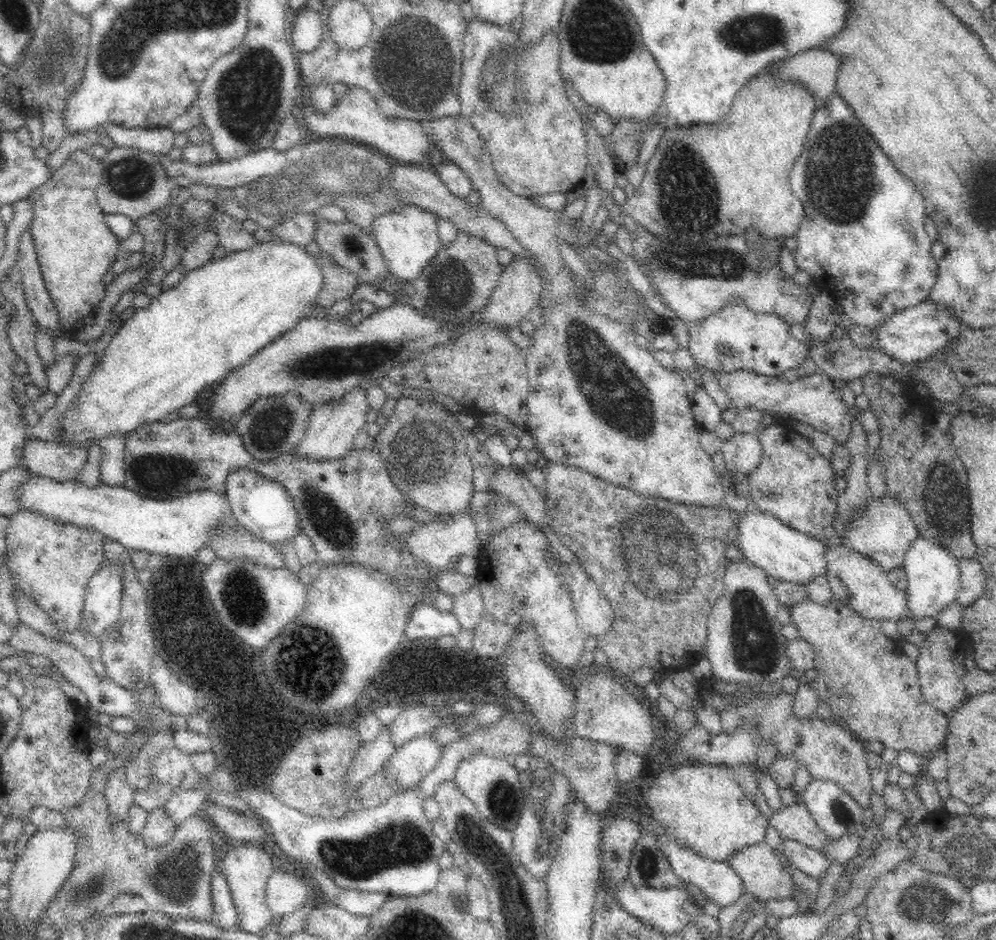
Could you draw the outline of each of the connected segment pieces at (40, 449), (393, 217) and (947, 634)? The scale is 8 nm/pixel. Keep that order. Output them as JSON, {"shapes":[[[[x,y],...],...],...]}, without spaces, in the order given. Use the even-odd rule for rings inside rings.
{"shapes":[[[[46,440],[24,441],[23,455],[30,473],[58,482],[78,480],[89,453],[80,446],[56,446]]],[[[420,207],[400,208],[396,214],[382,214],[374,222],[374,241],[385,258],[386,266],[391,276],[399,282],[410,284],[416,282],[428,266],[438,256],[439,236],[437,233],[437,222],[439,219],[432,213]]],[[[936,624],[931,632],[919,645],[918,680],[924,700],[936,712],[950,718],[962,704],[970,699],[964,684],[965,658],[964,648],[958,642],[958,631]]]]}

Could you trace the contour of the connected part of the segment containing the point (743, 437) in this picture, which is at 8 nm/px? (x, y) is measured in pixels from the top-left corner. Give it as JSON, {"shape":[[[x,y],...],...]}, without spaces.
{"shape":[[[735,433],[723,441],[721,453],[730,475],[736,473],[749,478],[761,462],[761,444],[755,433]]]}

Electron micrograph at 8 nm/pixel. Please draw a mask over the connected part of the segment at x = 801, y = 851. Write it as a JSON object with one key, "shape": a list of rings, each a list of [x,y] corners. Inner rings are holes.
{"shape":[[[786,839],[783,841],[782,849],[785,850],[785,854],[792,865],[802,874],[814,878],[820,883],[830,870],[831,862],[816,848],[810,848]]]}

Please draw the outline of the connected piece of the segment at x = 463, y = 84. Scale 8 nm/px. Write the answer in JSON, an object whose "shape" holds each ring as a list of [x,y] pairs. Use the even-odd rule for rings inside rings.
{"shape":[[[475,17],[467,25],[464,34],[464,46],[462,46],[462,80],[458,86],[460,95],[460,116],[466,118],[478,131],[480,137],[486,141],[486,148],[490,153],[491,163],[496,171],[499,181],[509,188],[514,194],[521,197],[546,196],[554,192],[572,192],[581,188],[586,178],[588,168],[588,145],[585,137],[582,117],[564,91],[562,75],[560,75],[560,37],[558,27],[548,29],[544,34],[528,47],[528,56],[524,56],[524,62],[520,64],[520,76],[534,78],[534,90],[530,90],[530,120],[510,120],[506,116],[496,114],[492,108],[488,108],[478,92],[480,86],[480,74],[488,68],[488,54],[492,52],[492,46],[496,44],[496,25],[477,22]],[[534,58],[534,68],[528,72],[528,60]]]}

